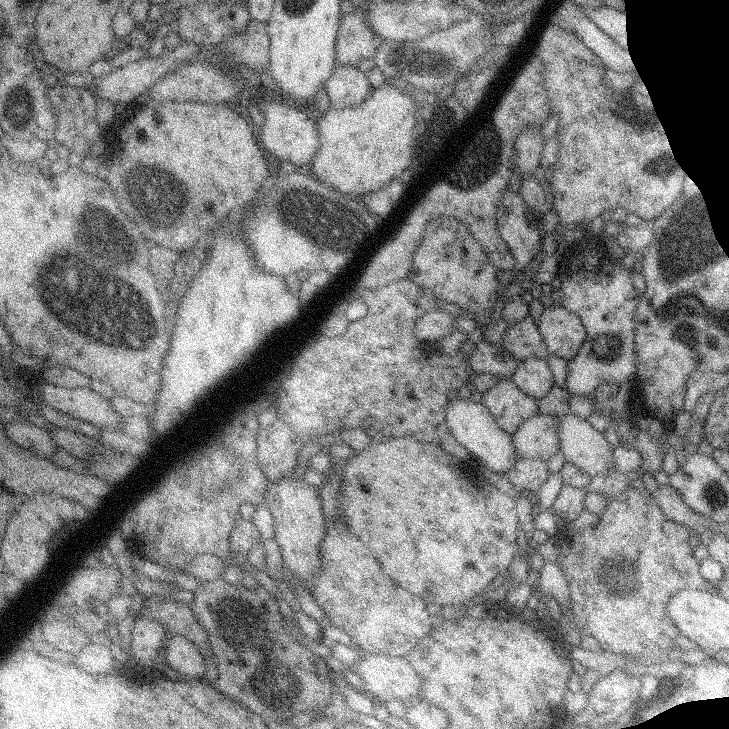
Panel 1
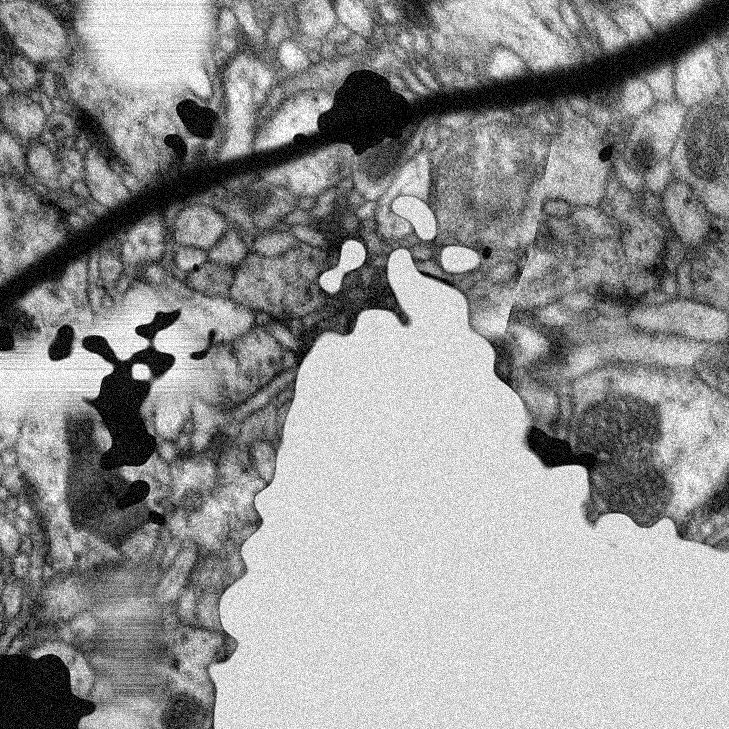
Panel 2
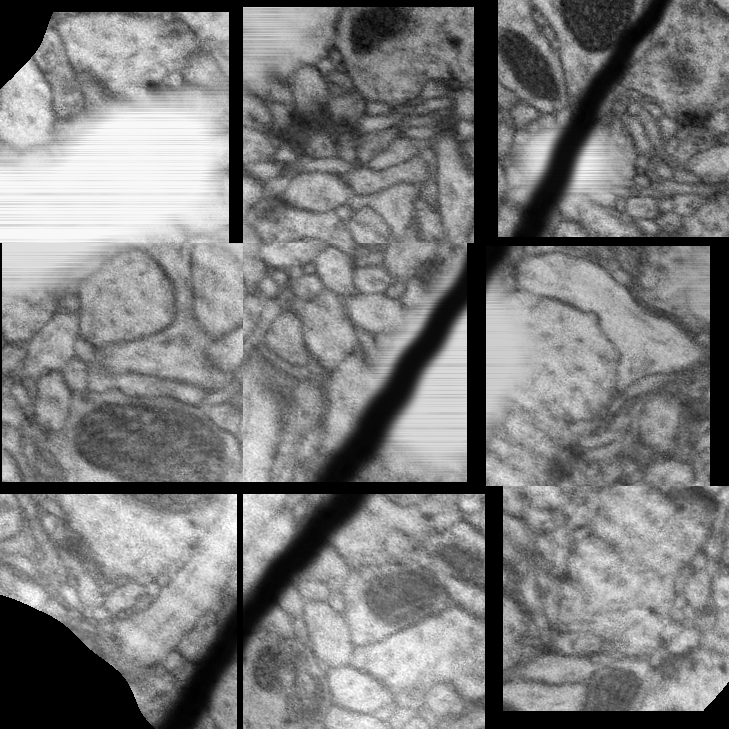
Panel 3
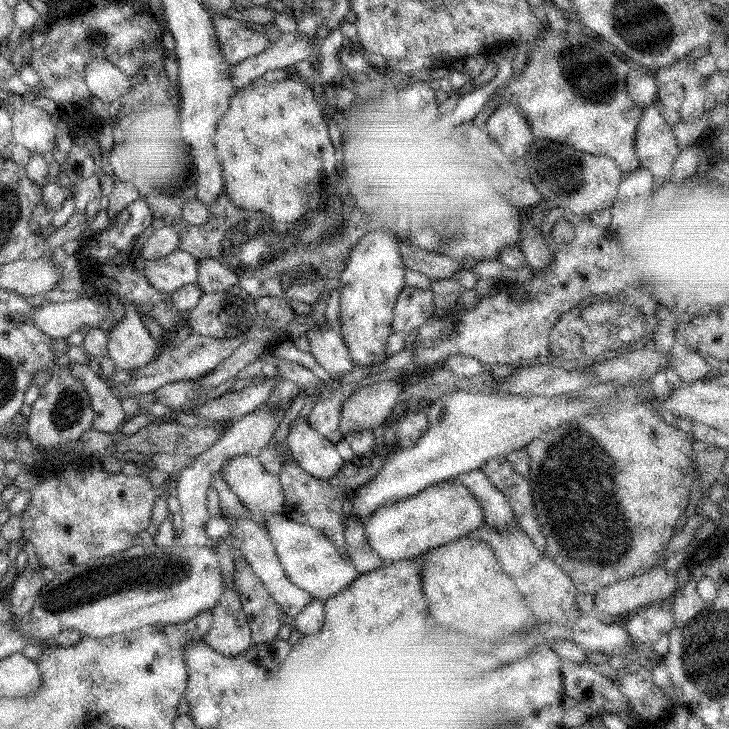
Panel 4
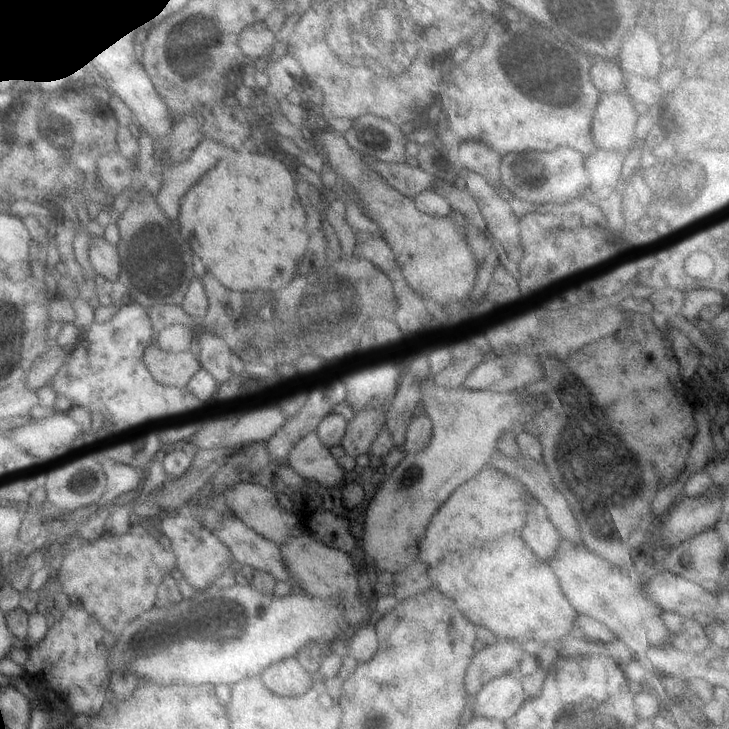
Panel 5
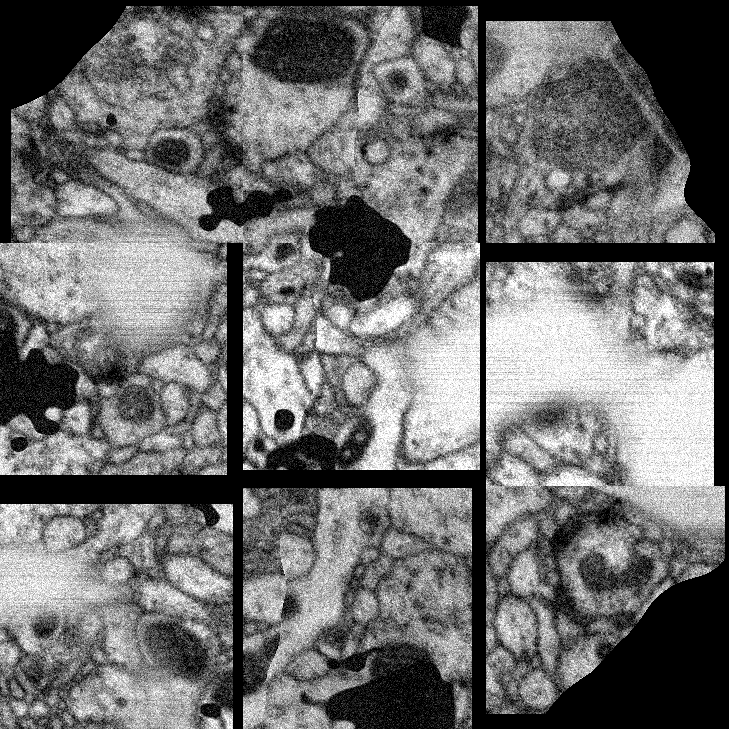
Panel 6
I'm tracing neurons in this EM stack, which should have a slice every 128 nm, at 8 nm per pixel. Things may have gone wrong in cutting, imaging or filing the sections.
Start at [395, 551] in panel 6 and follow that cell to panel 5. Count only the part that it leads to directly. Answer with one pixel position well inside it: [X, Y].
[415, 579]

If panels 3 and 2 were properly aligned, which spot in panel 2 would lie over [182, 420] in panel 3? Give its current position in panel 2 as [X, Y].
[580, 446]

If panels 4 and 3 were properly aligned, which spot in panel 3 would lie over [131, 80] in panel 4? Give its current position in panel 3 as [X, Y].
[691, 273]

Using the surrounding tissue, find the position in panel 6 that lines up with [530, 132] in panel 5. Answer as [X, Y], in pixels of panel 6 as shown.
[321, 111]

